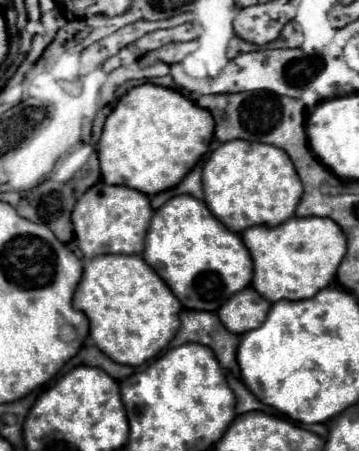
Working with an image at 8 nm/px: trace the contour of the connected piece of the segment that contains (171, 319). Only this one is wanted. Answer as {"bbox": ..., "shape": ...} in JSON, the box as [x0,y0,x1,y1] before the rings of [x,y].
{"bbox":[74,255,180,367],"shape":[[[102,255],[86,261],[82,281],[74,293],[74,309],[82,311],[90,321],[90,337],[96,347],[106,353],[112,361],[122,365],[138,367],[152,357],[156,357],[162,349],[168,347],[172,337],[180,327],[180,301],[170,293],[168,285],[146,265],[140,255]]]}

